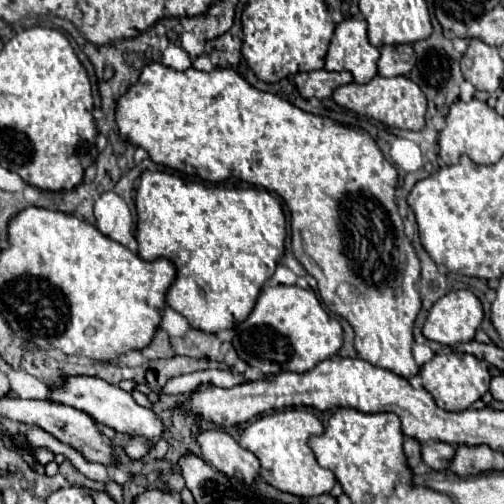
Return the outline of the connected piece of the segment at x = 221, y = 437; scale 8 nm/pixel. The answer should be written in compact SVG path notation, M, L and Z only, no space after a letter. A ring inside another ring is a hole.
M204 430L198 434L196 442L200 444L204 460L210 462L216 470L224 472L226 476L242 482L260 480L258 458L246 448L242 448L228 432Z

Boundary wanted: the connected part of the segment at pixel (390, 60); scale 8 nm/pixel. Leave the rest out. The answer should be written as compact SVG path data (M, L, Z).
M410 44L380 48L380 60L378 60L378 74L380 76L388 76L388 78L406 76L414 64L416 64L416 54Z

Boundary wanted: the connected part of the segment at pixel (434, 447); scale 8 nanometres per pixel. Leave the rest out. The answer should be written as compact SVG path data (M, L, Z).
M424 442L422 444L422 462L430 466L432 470L446 470L452 456L454 456L454 446L446 442Z

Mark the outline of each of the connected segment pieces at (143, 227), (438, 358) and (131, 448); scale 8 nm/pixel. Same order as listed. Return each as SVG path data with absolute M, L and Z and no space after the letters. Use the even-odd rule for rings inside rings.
M144 172L136 190L136 240L140 258L166 258L176 266L176 280L168 288L166 302L182 314L192 328L216 334L248 318L256 298L274 274L286 238L286 220L280 202L265 189L254 186L226 188L221 185L186 181L166 172Z
M454 350L446 352L446 354L436 354L430 362L426 362L420 368L420 378L422 378L424 388L434 396L436 404L442 410L448 410L448 412L468 410L490 388L488 362L480 360L480 358L472 356L472 354L454 352Z
M130 438L128 444L124 446L124 450L126 450L126 454L128 454L130 458L138 460L138 458L142 458L144 454L148 454L148 442L146 442L144 438Z

